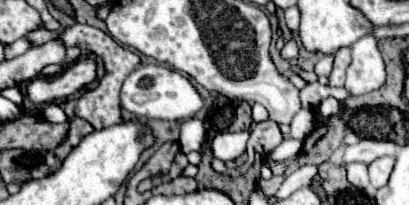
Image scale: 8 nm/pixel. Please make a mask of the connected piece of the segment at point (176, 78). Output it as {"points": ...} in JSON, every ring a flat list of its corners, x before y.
{"points":[[160,64,138,66,124,80,120,100,128,112,136,114,138,118,146,118,146,120,188,120,204,106,202,96,198,94,194,84,186,76]]}

